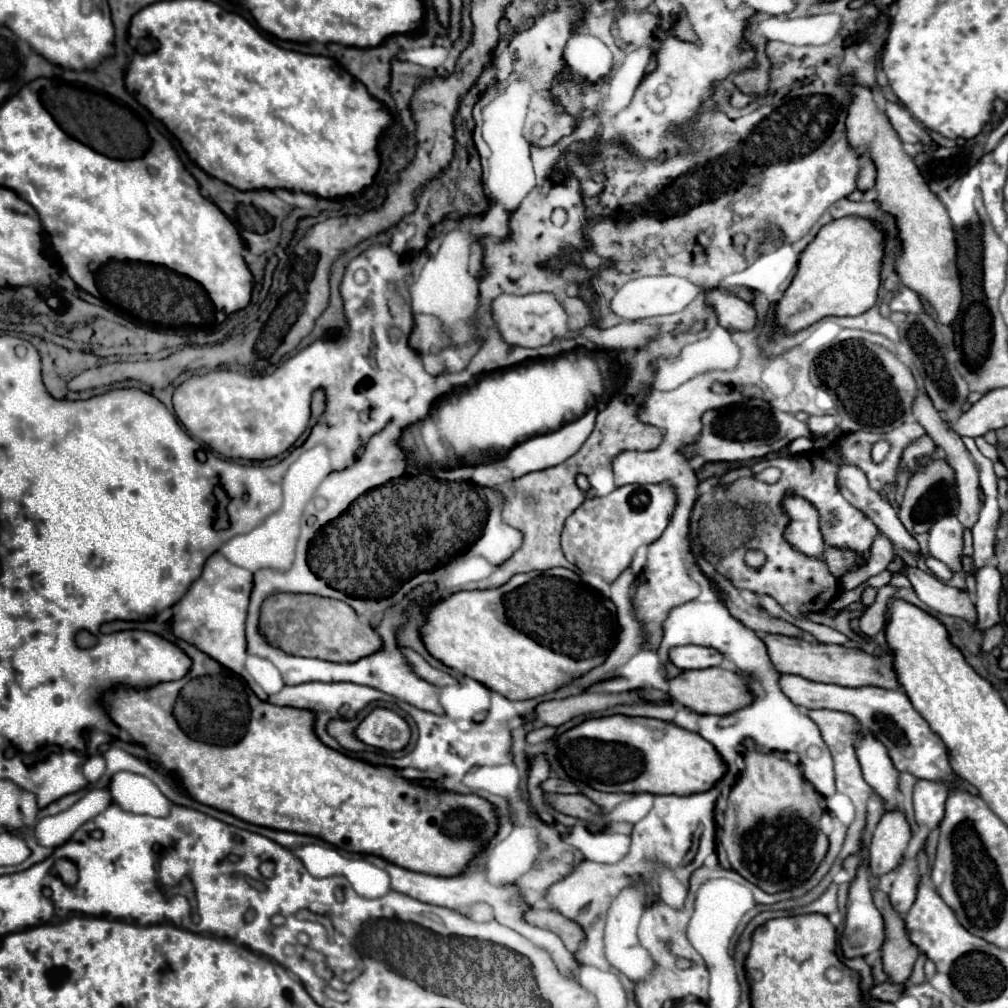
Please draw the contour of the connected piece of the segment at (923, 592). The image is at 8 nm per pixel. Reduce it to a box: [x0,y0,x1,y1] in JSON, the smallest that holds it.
[903,566,975,624]

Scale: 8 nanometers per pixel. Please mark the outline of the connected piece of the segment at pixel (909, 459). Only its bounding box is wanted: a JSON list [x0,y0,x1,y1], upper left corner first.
[899,434,937,476]

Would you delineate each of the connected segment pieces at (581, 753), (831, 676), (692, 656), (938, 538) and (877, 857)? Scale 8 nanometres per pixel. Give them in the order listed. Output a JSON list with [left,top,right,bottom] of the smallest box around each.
[[553,714,725,796],[761,634,899,690],[669,646,723,670],[929,516,963,572],[869,812,911,878]]

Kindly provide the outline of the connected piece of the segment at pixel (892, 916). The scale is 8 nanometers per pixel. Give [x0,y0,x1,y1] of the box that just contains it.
[873,890,919,984]

